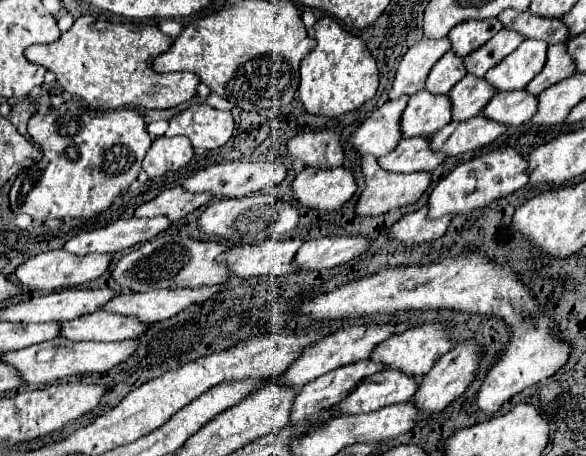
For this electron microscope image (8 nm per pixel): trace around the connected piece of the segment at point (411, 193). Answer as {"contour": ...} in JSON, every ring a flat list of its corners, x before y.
{"contour":[[363,156,363,174,365,174,365,190,361,192,361,198,355,206,355,216,363,218,363,216,381,216,393,208,399,208,399,206,407,206,407,204,413,204,417,202,425,190,429,188,431,184,431,172,411,172,411,174,391,174,383,168,379,168,379,162,377,162,377,156]]}

